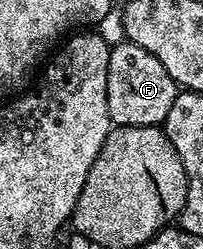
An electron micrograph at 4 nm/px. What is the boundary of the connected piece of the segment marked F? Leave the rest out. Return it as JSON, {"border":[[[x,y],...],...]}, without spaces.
{"border":[[[128,39],[109,50],[107,63],[107,111],[114,126],[147,127],[160,126],[175,103],[179,87],[167,73],[167,67],[151,51],[131,43]]]}

